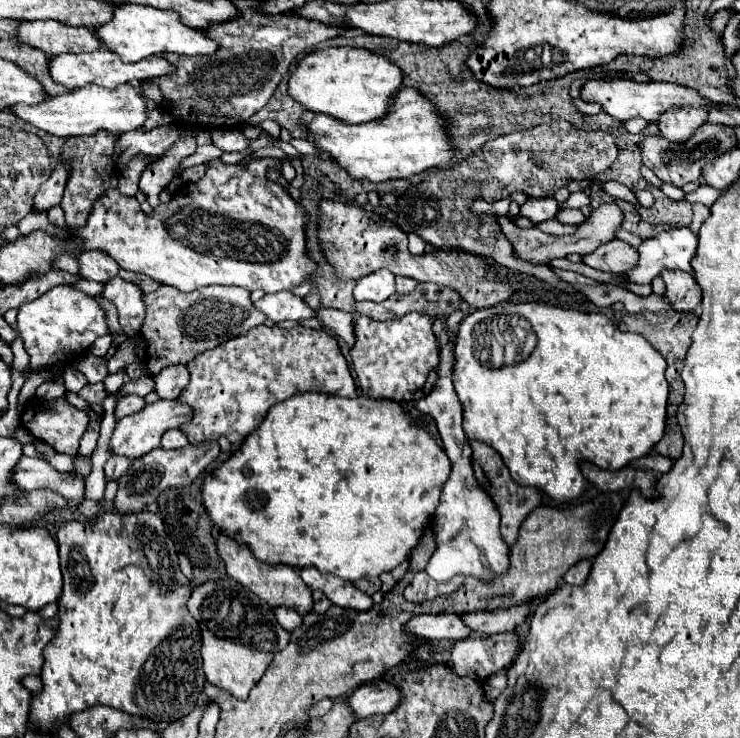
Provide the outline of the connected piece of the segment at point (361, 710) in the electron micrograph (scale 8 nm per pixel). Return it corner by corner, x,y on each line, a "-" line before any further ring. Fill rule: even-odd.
389,680
367,682
349,696
349,706
357,718
369,718
373,714
389,714
401,704
401,690

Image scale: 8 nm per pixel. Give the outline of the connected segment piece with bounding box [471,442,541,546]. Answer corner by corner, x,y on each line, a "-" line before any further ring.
471,442
471,448
473,448
473,470
475,470
475,478
479,480
479,484
483,486
483,490
491,496
491,500
495,502
499,514
501,514
501,536
503,540
507,542
507,546
513,546
515,540
517,540
517,530
519,530
519,524
523,522
523,518
527,518
527,514
531,510
535,510
539,504
541,504
541,494
535,490
535,488
525,488
525,486
519,486
511,480
509,476
509,470
505,468
501,456
491,448
491,446
485,446
483,442

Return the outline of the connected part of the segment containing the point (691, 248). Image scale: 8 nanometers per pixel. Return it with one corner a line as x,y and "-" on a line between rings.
673,228
655,238
643,240
639,250
639,266
629,274
633,282
651,282
661,268
679,268
693,272
691,260
697,254
699,234
691,228

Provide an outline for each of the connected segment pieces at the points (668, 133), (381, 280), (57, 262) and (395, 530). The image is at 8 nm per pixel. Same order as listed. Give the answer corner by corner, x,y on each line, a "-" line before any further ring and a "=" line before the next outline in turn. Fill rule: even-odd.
673,108
661,114
659,130
661,136
669,142
689,142
699,126
707,122
707,112
697,108
=
389,270
373,272
361,280
357,280
357,286
353,290
355,302
371,300
371,302
383,302
395,292
395,276
=
63,252
61,256
53,258
53,266
55,268
61,268
61,270
67,270
67,272
77,272
79,270
79,260
77,260
75,254
=
305,392
293,398
287,398
285,402
279,402
269,410
269,414
265,416
265,422
247,436
241,448
235,454
231,454
229,460
217,466
211,476
203,480
201,500
213,526
217,526
229,538
233,536
235,542
249,546
249,550
253,552
257,560
267,562
267,564
287,564
297,570
305,566
315,566
321,570
321,574
333,574
347,582
355,582
361,578
375,578
381,572
391,572
395,566
399,566
409,556
409,552
415,548
425,526
429,524
429,518
433,516
439,504
439,492
443,484
447,482
449,474
451,474
451,460
445,454
445,450
423,430
423,426
411,420
397,402
373,400
367,396
341,398
341,396

